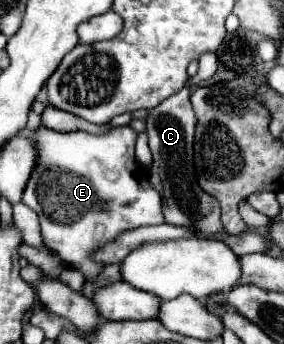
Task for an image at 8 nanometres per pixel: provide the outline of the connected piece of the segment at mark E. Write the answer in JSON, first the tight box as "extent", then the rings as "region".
{"extent":[21,126,165,278],"region":[[[39,126],[29,132],[29,138],[37,146],[37,164],[31,172],[31,178],[27,180],[21,202],[25,202],[31,210],[37,212],[43,244],[55,254],[59,254],[67,266],[81,270],[85,278],[95,278],[103,268],[103,264],[95,264],[89,258],[93,250],[97,250],[125,230],[165,222],[159,192],[151,188],[147,172],[135,162],[137,132],[131,126],[111,126],[103,134],[57,132]]]}

